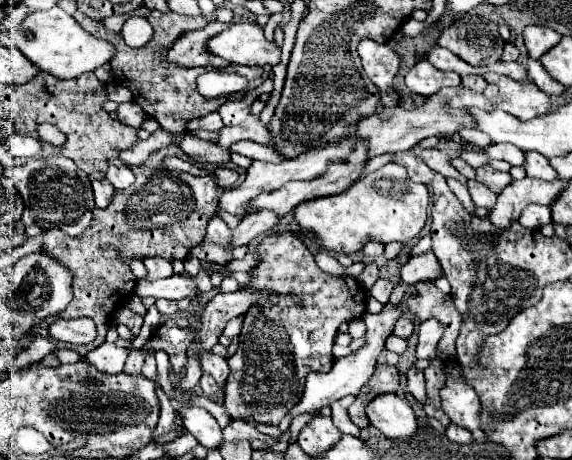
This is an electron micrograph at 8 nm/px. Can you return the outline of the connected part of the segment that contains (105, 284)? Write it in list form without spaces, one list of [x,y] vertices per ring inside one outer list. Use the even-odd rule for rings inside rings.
[[[165,147],[159,149],[155,153],[151,153],[151,157],[141,165],[135,167],[135,183],[123,191],[117,191],[113,195],[113,201],[109,203],[109,207],[105,209],[95,209],[93,211],[93,221],[91,227],[81,235],[81,237],[69,237],[59,229],[47,229],[41,233],[43,237],[43,253],[51,255],[55,261],[59,261],[61,265],[65,265],[69,269],[69,273],[73,275],[73,301],[67,305],[65,311],[61,311],[57,315],[57,319],[75,319],[75,317],[91,317],[97,325],[97,341],[93,341],[97,347],[99,343],[105,341],[105,333],[111,327],[111,319],[113,313],[117,313],[119,307],[123,307],[123,303],[127,303],[127,299],[131,297],[131,293],[135,291],[135,283],[137,279],[131,273],[131,267],[123,261],[121,265],[121,257],[125,259],[145,259],[145,257],[163,257],[167,261],[173,259],[185,259],[189,257],[189,249],[199,245],[203,241],[205,235],[205,227],[209,217],[215,213],[219,197],[223,193],[221,187],[217,187],[215,179],[209,175],[203,177],[193,177],[187,173],[169,173],[163,167],[163,157],[165,155],[173,155],[173,147]],[[117,233],[125,233],[125,237],[129,237],[129,241],[125,243],[117,243]],[[103,247],[113,247],[119,257],[115,261],[111,261],[109,257],[103,255]]]

